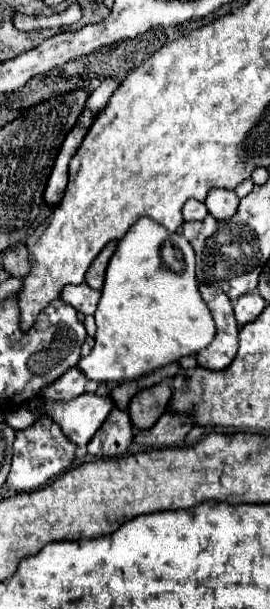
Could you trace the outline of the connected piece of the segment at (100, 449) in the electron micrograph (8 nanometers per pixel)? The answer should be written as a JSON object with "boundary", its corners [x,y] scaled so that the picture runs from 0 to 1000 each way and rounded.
{"boundary":[[[415,672],[400,688],[356,708],[348,721],[326,727],[326,744],[363,750],[444,750],[489,727],[496,708],[474,678]]]}

